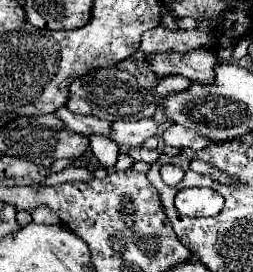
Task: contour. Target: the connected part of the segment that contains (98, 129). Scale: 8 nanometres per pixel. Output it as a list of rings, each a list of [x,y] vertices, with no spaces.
[[[66,107],[56,109],[56,115],[60,117],[60,121],[68,121],[68,129],[82,133],[82,135],[104,135],[108,137],[108,121],[102,121],[98,117],[84,117],[84,115],[74,115],[72,111],[68,111]]]

